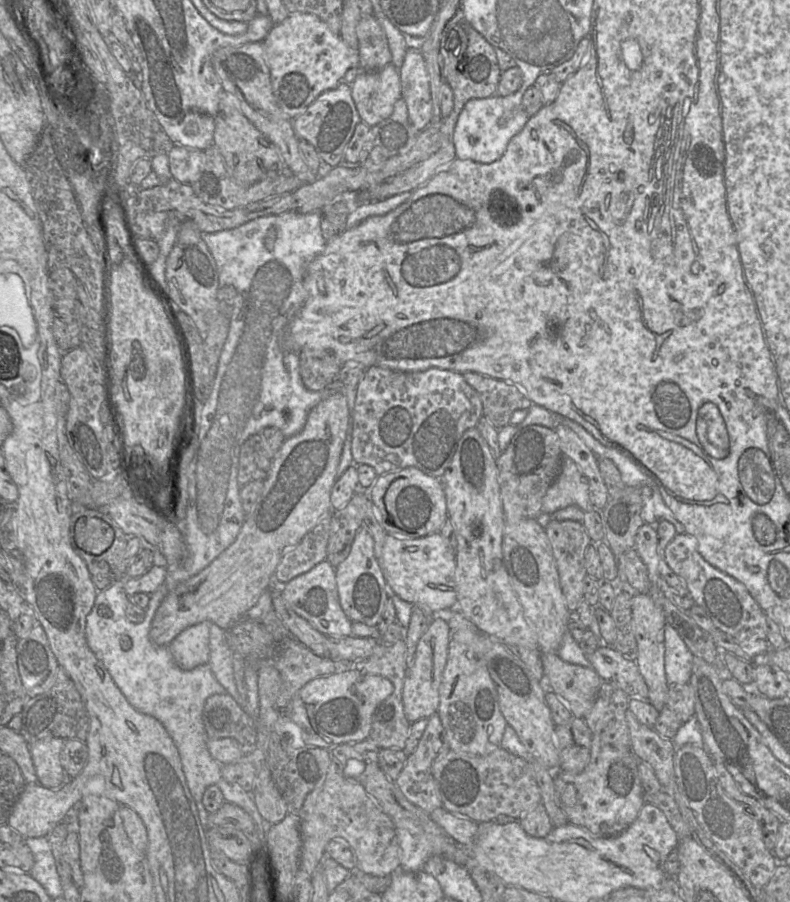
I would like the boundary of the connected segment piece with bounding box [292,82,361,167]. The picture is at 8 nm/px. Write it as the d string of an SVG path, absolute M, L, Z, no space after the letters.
M345 82L321 93L304 113L292 119L293 129L298 138L312 145L321 160L331 167L339 166L343 162L344 149L360 122L361 118L352 98L351 87Z

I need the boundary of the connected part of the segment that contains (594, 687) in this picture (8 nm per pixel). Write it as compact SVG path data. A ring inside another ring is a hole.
M557 652L542 654L550 692L566 703L574 718L584 718L592 708L603 679L593 668L563 661Z

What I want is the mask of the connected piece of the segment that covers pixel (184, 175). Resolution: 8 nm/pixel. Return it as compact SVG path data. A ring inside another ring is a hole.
M174 144L167 153L172 179L192 184L201 172L204 163L204 153L200 149Z

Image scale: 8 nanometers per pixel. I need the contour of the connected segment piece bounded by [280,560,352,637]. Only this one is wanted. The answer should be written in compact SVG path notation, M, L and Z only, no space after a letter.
M322 561L310 571L284 583L280 593L285 603L319 632L335 637L352 635L352 621L340 605L336 572L329 561Z

